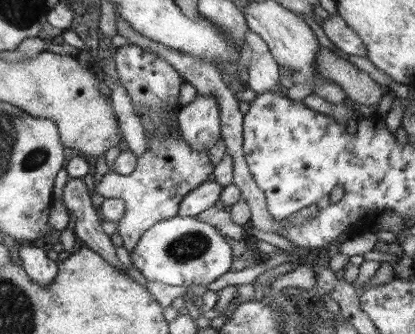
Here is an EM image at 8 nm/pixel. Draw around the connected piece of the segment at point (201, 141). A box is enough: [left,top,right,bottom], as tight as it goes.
[176,95,220,150]

